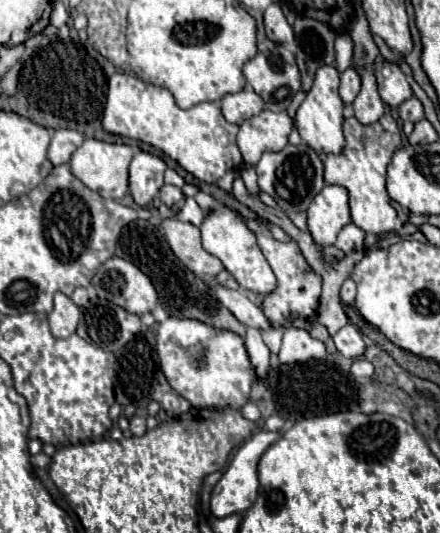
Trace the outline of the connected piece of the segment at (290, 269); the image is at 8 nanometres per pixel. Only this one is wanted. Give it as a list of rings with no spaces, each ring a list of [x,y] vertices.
[[[255,233],[257,235],[257,243],[259,249],[263,251],[265,259],[269,261],[275,277],[277,277],[277,291],[275,291],[275,299],[265,299],[263,301],[263,311],[265,315],[269,315],[269,321],[273,323],[273,327],[281,327],[285,323],[285,317],[293,311],[299,313],[307,319],[313,319],[319,307],[319,297],[321,297],[321,277],[309,267],[309,263],[305,261],[301,249],[297,243],[281,243],[275,241],[271,235],[267,233]]]

